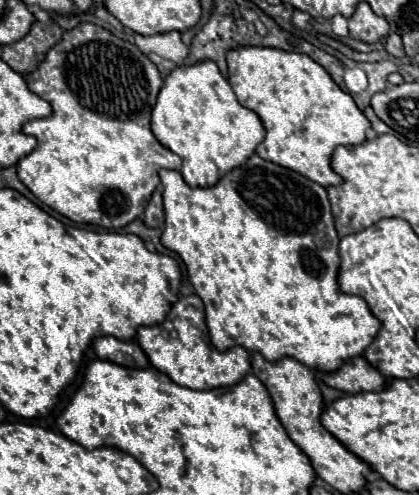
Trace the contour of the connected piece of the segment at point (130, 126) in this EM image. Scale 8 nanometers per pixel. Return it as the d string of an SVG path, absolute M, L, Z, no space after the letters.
M81 22L73 30L63 32L63 38L45 54L43 62L25 76L25 80L33 94L51 104L53 112L47 118L23 124L23 132L37 138L37 148L17 162L17 174L37 200L69 220L119 230L143 214L153 190L159 186L157 172L161 168L181 168L181 158L165 148L149 128L151 110L163 78L157 66L133 42L115 36L97 24Z

